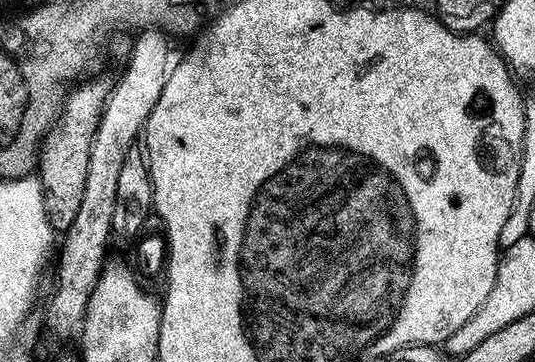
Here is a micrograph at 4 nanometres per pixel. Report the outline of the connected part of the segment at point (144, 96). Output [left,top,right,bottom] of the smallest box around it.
[47,28,177,341]

